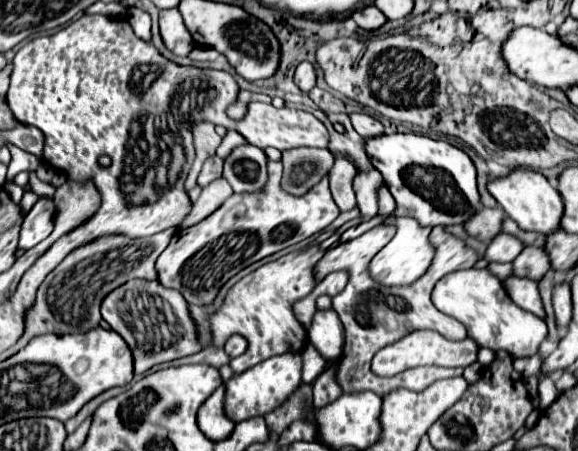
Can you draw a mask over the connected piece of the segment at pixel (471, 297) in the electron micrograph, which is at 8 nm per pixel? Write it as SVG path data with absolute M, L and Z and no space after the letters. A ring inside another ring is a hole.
M472 267L468 271L448 273L436 283L432 291L432 301L436 309L458 319L480 347L490 347L494 351L502 349L516 357L526 357L538 353L540 343L548 337L546 323L540 321L536 315L516 307L500 279L494 277L488 269Z

